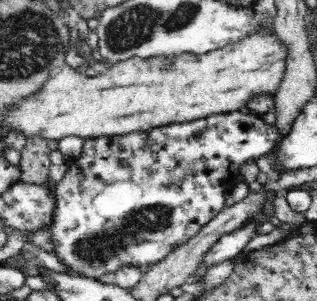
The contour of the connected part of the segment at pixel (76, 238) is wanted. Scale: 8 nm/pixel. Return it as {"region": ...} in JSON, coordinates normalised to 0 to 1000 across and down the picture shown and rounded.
{"region":[[[735,365],[716,375],[662,382],[656,392],[603,399],[599,405],[549,409],[508,415],[505,422],[473,425],[457,435],[423,435],[410,445],[369,449],[366,455],[309,455],[297,462],[268,462],[265,492],[252,528],[240,538],[211,542],[227,568],[205,575],[202,588],[180,605],[167,658],[164,731],[155,751],[155,801],[167,817],[167,844],[202,877],[221,904],[259,910],[278,924],[303,927],[328,910],[360,910],[385,884],[442,884],[495,880],[511,870],[530,844],[543,841],[549,824],[587,811],[609,784],[618,784],[669,724],[681,724],[694,701],[713,684],[713,645],[738,618],[763,601],[757,551],[789,538],[789,532],[817,528],[855,505],[877,458],[874,425],[864,415],[836,409],[823,389],[795,385],[767,365]]]}

